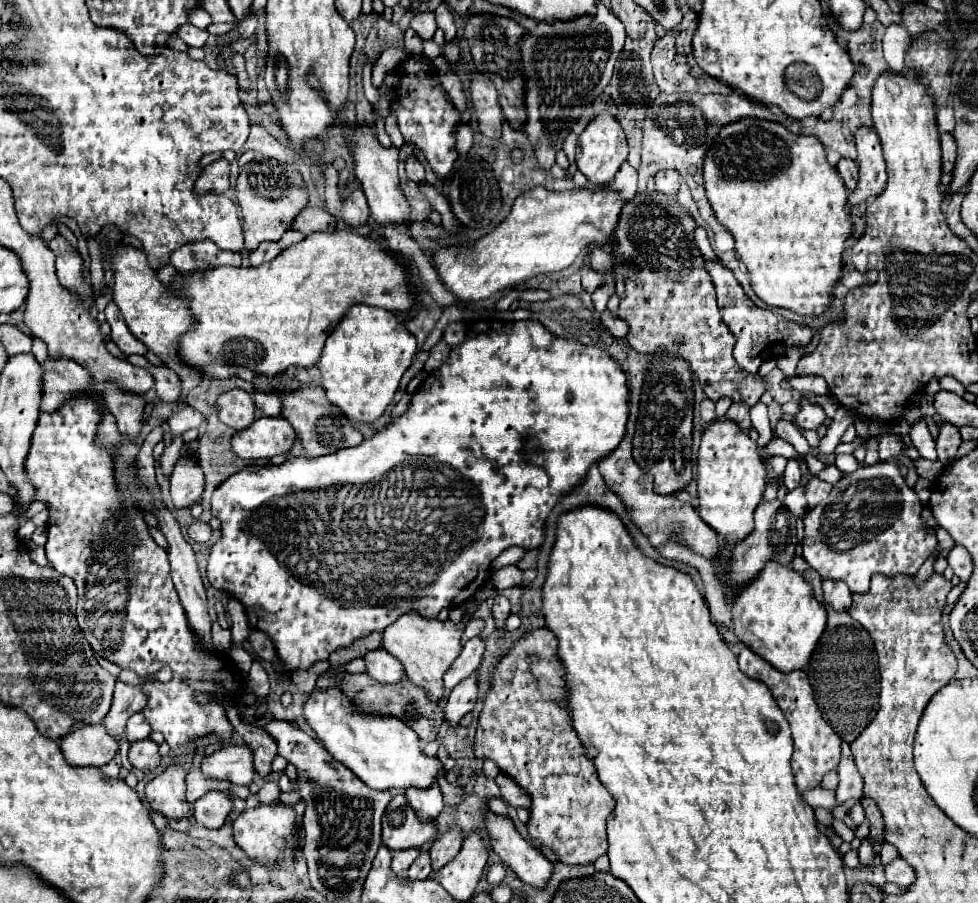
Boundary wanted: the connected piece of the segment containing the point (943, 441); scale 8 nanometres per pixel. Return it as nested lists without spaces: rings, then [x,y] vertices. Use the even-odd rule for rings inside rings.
[[[945,424],[945,426],[939,430],[939,436],[937,436],[937,454],[939,454],[939,462],[941,462],[943,466],[951,464],[953,458],[957,456],[959,446],[961,446],[959,430],[957,430],[953,424]]]

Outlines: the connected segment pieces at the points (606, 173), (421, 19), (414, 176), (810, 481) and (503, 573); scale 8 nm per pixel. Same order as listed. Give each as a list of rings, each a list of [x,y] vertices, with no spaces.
[[[609,112],[597,114],[579,134],[579,154],[577,154],[579,170],[587,176],[589,182],[603,186],[615,178],[617,170],[625,160],[627,160],[627,140],[621,130],[621,124]]]
[[[423,12],[423,14],[417,14],[413,20],[411,20],[411,28],[417,32],[417,36],[421,40],[431,40],[435,30],[437,30],[437,24],[435,24],[435,14],[433,12]]]
[[[409,158],[407,164],[405,164],[405,172],[407,172],[407,178],[413,180],[413,182],[425,182],[425,170],[423,170],[423,162],[417,162],[415,158]]]
[[[807,474],[807,490],[805,490],[805,498],[807,498],[807,502],[809,502],[811,508],[817,506],[821,500],[825,500],[825,498],[829,496],[829,492],[831,492],[831,484],[821,482],[819,478]]]
[[[505,566],[505,568],[497,570],[495,588],[507,590],[507,588],[513,588],[513,586],[525,586],[523,584],[523,572],[517,570],[517,566]]]

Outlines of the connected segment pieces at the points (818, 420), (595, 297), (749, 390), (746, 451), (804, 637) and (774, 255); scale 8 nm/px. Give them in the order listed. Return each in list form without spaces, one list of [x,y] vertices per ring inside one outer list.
[[[801,400],[801,410],[795,418],[795,424],[801,430],[815,430],[823,424],[823,420],[825,420],[825,412],[821,406],[815,406],[815,404],[809,404],[807,400]]]
[[[605,274],[605,278],[607,278],[607,282],[591,294],[593,306],[595,306],[595,310],[597,310],[599,314],[607,308],[607,300],[609,300],[609,296],[611,296],[611,294],[613,294],[613,290],[615,290],[615,284],[613,284],[613,274]]]
[[[637,192],[631,200],[625,202],[619,214],[619,222],[613,230],[613,254],[621,260],[635,264],[637,272],[625,280],[625,294],[619,302],[619,318],[629,324],[627,344],[637,350],[651,354],[655,348],[675,348],[693,368],[697,380],[703,386],[703,392],[709,400],[717,402],[721,396],[731,398],[733,402],[745,402],[749,408],[755,406],[763,392],[767,390],[763,378],[759,374],[749,374],[735,364],[733,346],[735,336],[723,324],[715,300],[715,288],[709,272],[705,270],[701,252],[695,244],[695,220],[691,214],[675,200],[675,196],[667,196],[663,192]]]
[[[715,420],[705,424],[701,446],[699,446],[699,466],[697,466],[697,496],[699,496],[699,516],[709,524],[727,544],[737,544],[753,532],[753,512],[763,500],[765,492],[765,468],[757,450],[757,444],[743,432],[735,428],[731,420]]]
[[[767,562],[765,570],[749,586],[737,592],[731,612],[737,638],[779,672],[805,668],[827,626],[827,612],[815,600],[811,584],[779,562]]]
[[[739,120],[735,124],[727,124],[711,144],[711,150],[707,152],[705,158],[705,188],[707,188],[707,198],[715,210],[717,220],[727,226],[727,230],[735,238],[735,250],[741,258],[741,262],[747,264],[749,276],[751,276],[751,288],[753,292],[767,304],[767,306],[779,306],[779,308],[789,308],[801,316],[821,316],[829,306],[833,298],[833,288],[841,280],[841,270],[843,270],[843,250],[845,250],[845,240],[853,234],[853,220],[847,208],[847,188],[843,184],[843,178],[839,172],[827,162],[827,154],[823,150],[823,144],[815,136],[795,136],[791,134],[785,126],[767,122],[767,120]]]

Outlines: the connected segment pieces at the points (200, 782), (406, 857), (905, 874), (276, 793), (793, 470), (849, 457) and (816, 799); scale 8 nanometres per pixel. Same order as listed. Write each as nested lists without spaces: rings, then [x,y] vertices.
[[[204,747],[197,748],[194,752],[191,766],[189,766],[189,774],[187,774],[187,794],[185,800],[189,804],[193,804],[197,798],[201,798],[203,794],[211,792],[211,790],[227,790],[231,784],[227,784],[225,780],[215,780],[215,778],[205,778],[200,766],[206,753]]]
[[[409,848],[409,850],[403,850],[403,852],[393,852],[393,872],[397,874],[405,874],[405,870],[415,862],[415,858],[419,856],[419,850],[417,848]]]
[[[897,858],[885,868],[885,876],[889,882],[895,882],[899,886],[909,886],[915,882],[915,870],[905,860]]]
[[[267,782],[258,792],[259,804],[276,804],[280,801],[281,790],[275,782]]]
[[[789,460],[789,464],[786,465],[785,472],[783,472],[783,486],[787,490],[801,486],[801,468],[795,460]]]
[[[852,454],[838,455],[835,459],[835,465],[846,474],[850,474],[860,467],[860,463]]]
[[[821,786],[811,788],[811,790],[805,790],[805,792],[803,792],[803,798],[807,800],[807,804],[809,804],[811,808],[823,806],[823,808],[831,810],[831,808],[837,806],[837,802],[835,802],[835,790],[825,790],[825,788]]]

